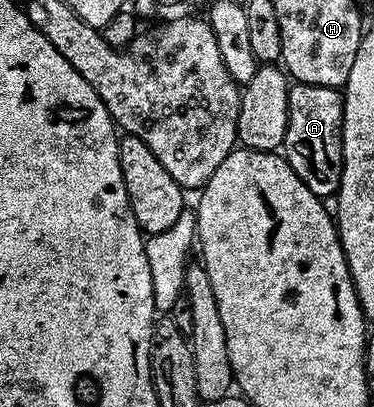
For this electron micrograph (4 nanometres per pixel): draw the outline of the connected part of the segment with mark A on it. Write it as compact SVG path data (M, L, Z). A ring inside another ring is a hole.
M291 84L288 95L288 127L282 140L281 152L292 171L300 175L304 187L317 197L324 198L337 194L342 178L342 103L344 97L337 89L315 85Z

